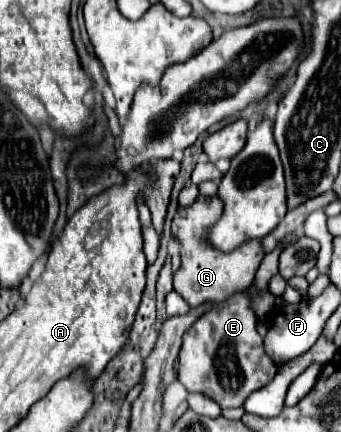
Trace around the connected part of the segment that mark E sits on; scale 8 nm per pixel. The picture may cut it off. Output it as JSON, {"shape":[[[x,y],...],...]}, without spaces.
{"shape":[[[298,231],[286,235],[276,245],[276,249],[262,259],[254,285],[248,291],[232,295],[230,299],[220,303],[220,307],[212,307],[184,333],[178,379],[188,391],[204,393],[222,409],[240,407],[252,391],[262,388],[273,379],[277,368],[264,351],[263,338],[256,329],[256,315],[250,309],[250,295],[260,289],[268,289],[268,279],[278,273],[278,255],[298,239]]]}

